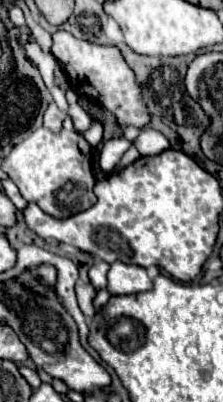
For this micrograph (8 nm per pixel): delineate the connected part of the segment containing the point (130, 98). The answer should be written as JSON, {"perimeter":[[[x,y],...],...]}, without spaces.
{"perimeter":[[[60,30],[60,32],[54,34],[52,54],[56,56],[56,60],[68,72],[70,86],[76,88],[78,92],[86,94],[88,98],[98,100],[108,112],[114,112],[114,116],[118,118],[118,124],[122,128],[128,126],[128,124],[142,128],[150,122],[148,110],[146,110],[146,106],[142,104],[142,98],[140,98],[140,88],[138,88],[138,82],[134,78],[134,72],[128,68],[122,54],[118,52],[118,48],[90,44],[86,40],[74,38],[70,32]]]}

